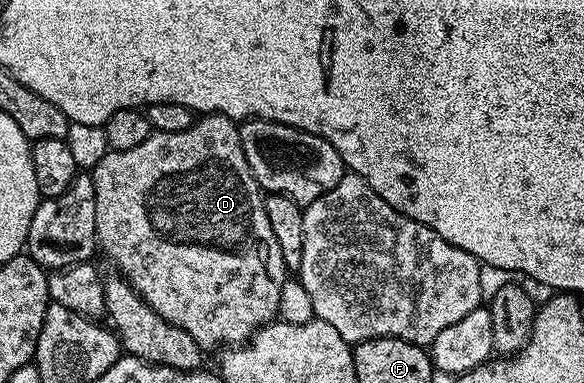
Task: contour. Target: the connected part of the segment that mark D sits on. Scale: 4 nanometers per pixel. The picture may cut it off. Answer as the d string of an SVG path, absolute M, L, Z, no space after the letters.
M206 113L195 118L194 124L188 129L180 129L180 133L154 131L148 141L136 145L136 149L108 150L103 159L92 168L96 185L96 243L101 254L103 251L118 266L115 267L117 274L127 279L132 289L136 289L140 298L152 309L156 309L156 313L160 313L164 321L184 329L184 333L188 333L188 337L192 337L192 341L196 341L204 349L229 349L245 344L261 327L275 322L279 318L282 284L288 278L280 241L276 241L276 233L272 233L272 225L268 222L264 192L248 169L248 161L240 145L238 128L239 124L226 115Z

